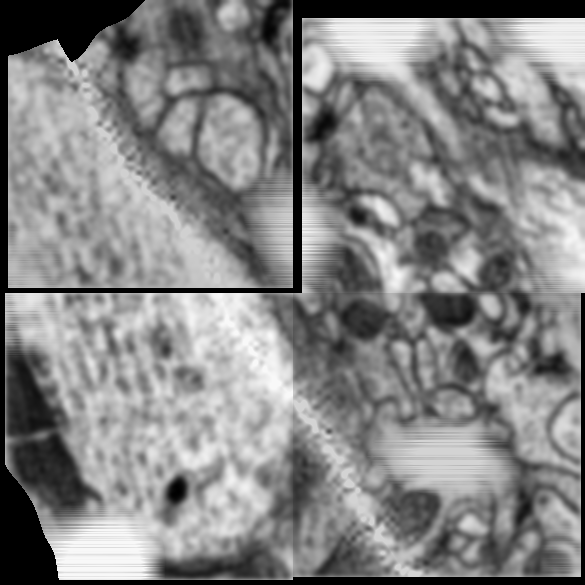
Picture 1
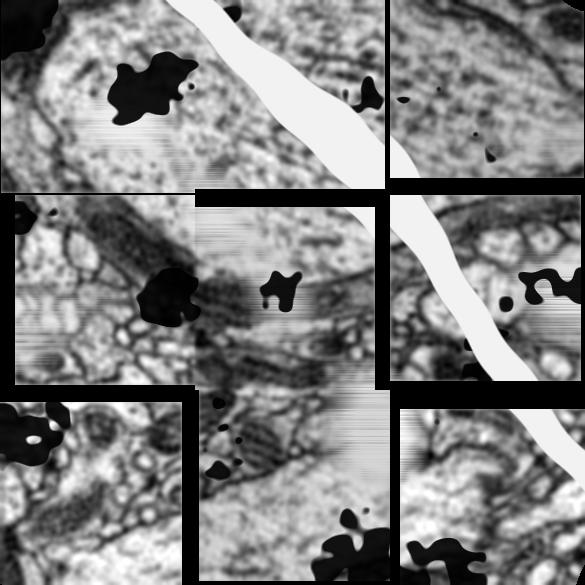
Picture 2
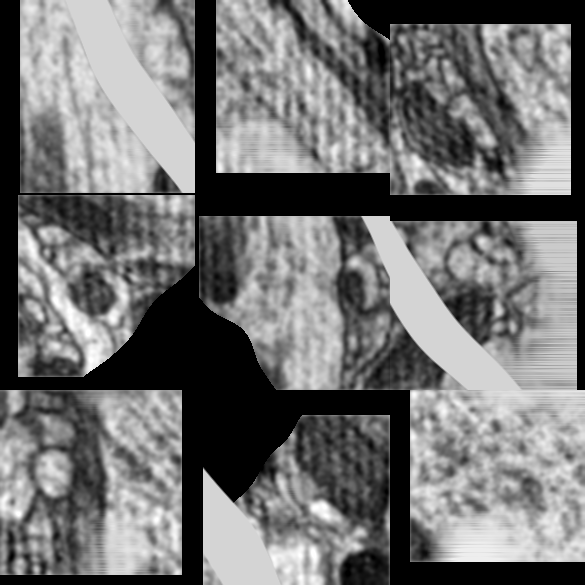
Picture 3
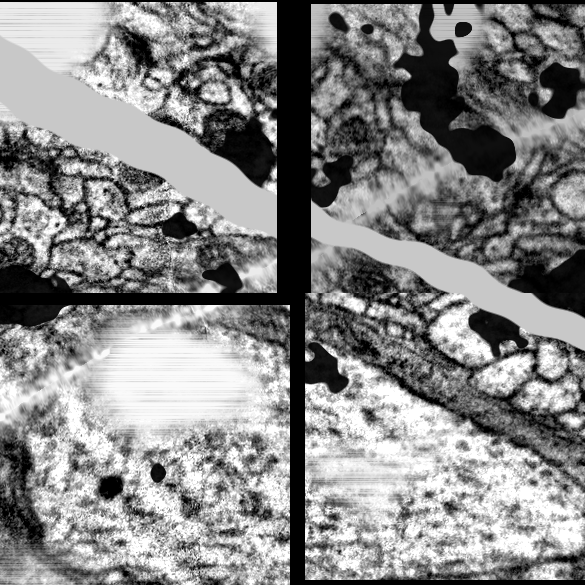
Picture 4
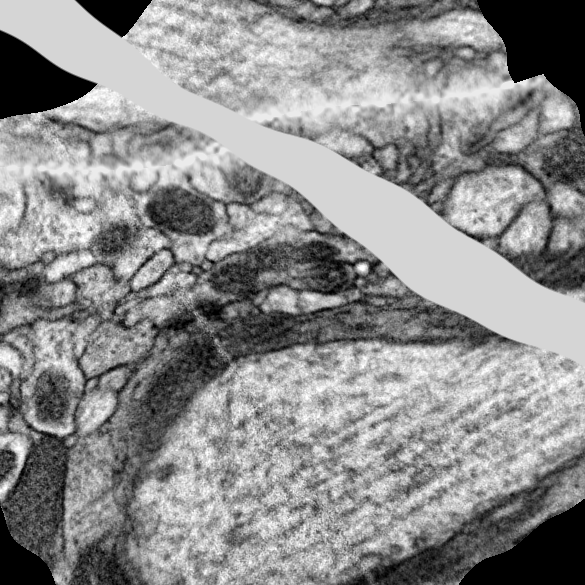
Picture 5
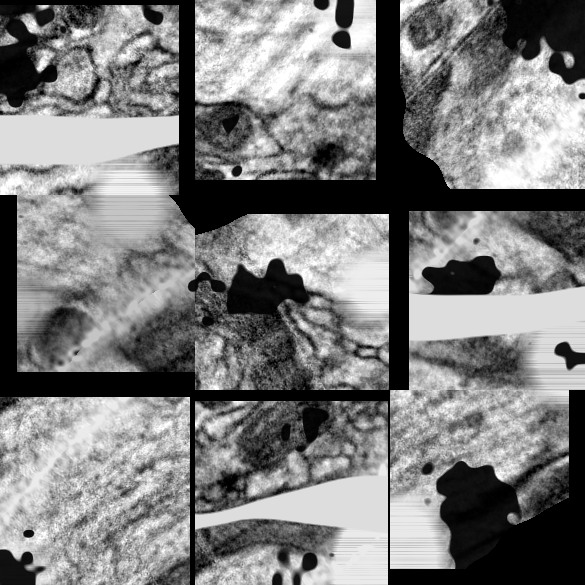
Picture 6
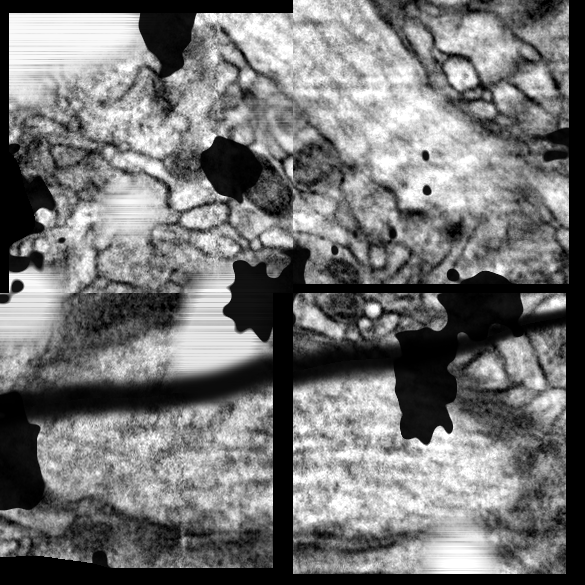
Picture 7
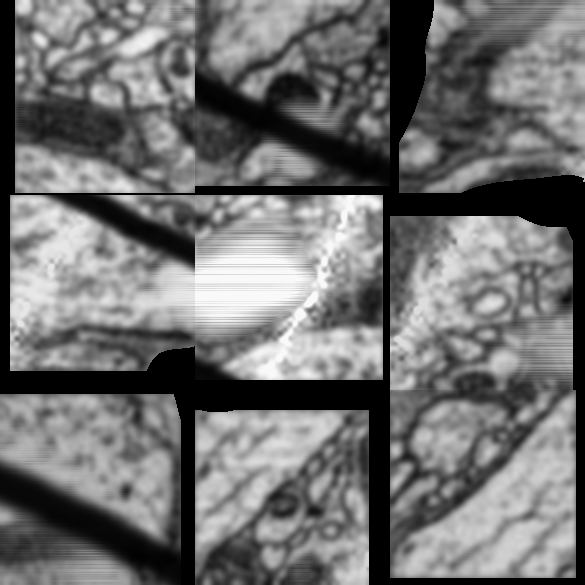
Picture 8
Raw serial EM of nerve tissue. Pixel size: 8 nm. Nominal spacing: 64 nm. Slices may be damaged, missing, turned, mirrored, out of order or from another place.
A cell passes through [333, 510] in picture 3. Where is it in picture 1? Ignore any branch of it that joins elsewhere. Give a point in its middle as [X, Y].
[232, 13]

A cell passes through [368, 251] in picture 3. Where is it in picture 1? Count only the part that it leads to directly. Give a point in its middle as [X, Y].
[442, 283]

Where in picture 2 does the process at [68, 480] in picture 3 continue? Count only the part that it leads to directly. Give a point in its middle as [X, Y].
[507, 247]

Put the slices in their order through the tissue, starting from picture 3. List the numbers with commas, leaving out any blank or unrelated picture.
3, 6, 8, 2, 7, 5, 4, 1

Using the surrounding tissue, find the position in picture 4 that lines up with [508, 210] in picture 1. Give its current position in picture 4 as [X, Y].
[378, 33]

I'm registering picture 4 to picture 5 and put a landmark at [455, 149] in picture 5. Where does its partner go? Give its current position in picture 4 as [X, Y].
[507, 247]

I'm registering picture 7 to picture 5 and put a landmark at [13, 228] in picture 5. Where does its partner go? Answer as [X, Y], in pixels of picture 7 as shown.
[106, 104]

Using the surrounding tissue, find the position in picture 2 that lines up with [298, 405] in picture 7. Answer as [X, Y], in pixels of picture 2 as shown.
[399, 111]

